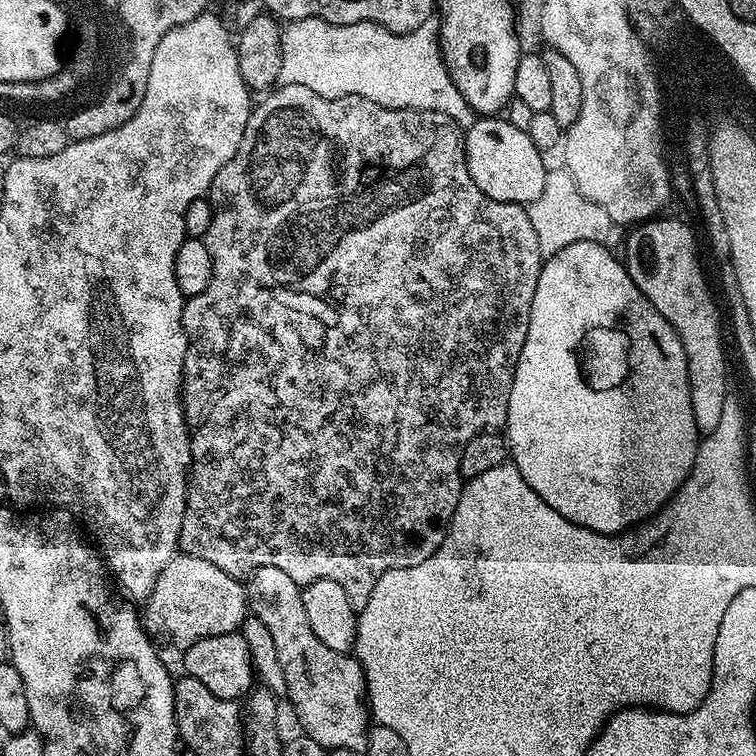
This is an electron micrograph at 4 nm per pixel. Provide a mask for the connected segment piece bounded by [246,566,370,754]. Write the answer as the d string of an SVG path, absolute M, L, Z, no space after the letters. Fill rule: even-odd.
M262 566L256 569L247 577L246 591L249 605L254 606L254 615L266 622L266 630L270 630L270 638L274 638L274 650L278 650L278 662L286 678L286 700L287 703L292 703L292 708L296 711L296 720L300 723L299 731L314 738L314 742L318 742L318 746L323 748L345 748L353 754L363 753L368 744L370 713L364 686L364 671L355 655L330 650L330 646L315 637L307 621L306 610L302 607L301 585L294 582L290 574L283 573L278 566Z

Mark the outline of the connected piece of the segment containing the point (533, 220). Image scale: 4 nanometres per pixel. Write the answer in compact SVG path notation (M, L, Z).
M567 170L549 171L546 182L542 186L542 194L527 205L530 226L534 226L534 234L538 237L538 250L541 257L547 258L558 254L565 246L573 242L596 242L605 246L611 245L614 225L612 219L600 206L594 206L574 186L574 178L570 178Z

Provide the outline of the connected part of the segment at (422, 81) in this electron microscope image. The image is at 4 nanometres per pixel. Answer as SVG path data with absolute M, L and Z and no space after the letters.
M318 18L293 20L280 33L280 49L280 84L306 86L306 90L314 90L314 94L323 96L370 98L370 102L378 102L387 108L413 108L446 114L446 118L450 118L461 130L467 130L473 122L472 107L466 102L466 98L462 98L462 94L458 94L458 86L454 86L444 65L444 58L440 55L438 24L435 19L422 22L422 26L418 26L418 30L413 32L391 32L381 24L370 22L331 24Z

